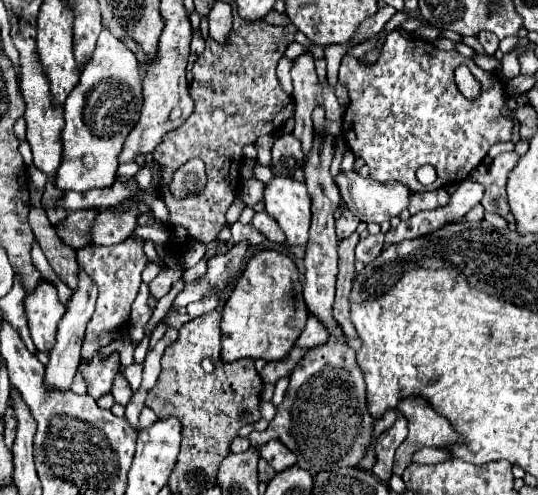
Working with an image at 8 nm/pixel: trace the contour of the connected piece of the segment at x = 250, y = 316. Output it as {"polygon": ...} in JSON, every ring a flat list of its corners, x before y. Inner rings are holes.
{"polygon":[[273,249,257,251,247,261,245,271,237,279,223,307,221,361,231,363,237,359,285,359,307,323,305,315,307,311,301,299,299,271,291,257]]}

